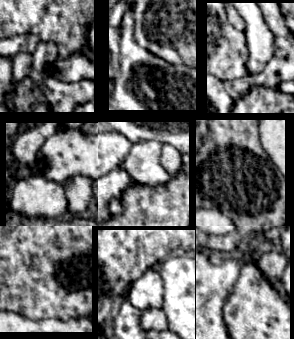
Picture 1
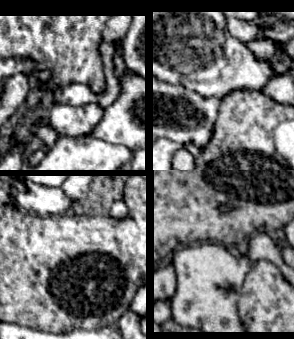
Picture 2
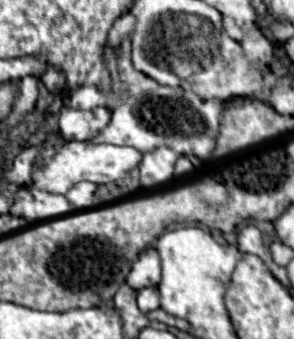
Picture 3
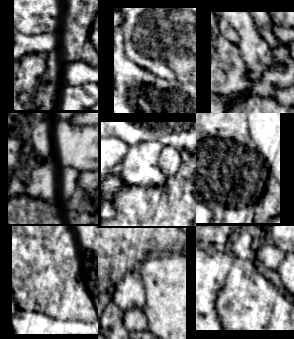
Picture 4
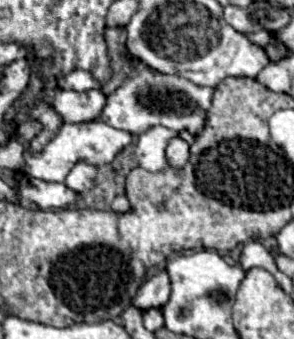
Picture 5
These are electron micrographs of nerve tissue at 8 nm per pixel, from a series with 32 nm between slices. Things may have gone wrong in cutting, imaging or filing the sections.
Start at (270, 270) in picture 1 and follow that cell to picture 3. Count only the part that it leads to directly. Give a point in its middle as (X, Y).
(281, 254)

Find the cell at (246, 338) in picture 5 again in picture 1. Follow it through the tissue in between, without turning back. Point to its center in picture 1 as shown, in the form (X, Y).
(270, 337)

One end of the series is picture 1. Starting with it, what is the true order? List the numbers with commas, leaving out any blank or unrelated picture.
1, 4, 3, 2, 5

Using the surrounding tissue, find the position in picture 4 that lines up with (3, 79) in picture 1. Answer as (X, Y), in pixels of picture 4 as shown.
(39, 74)

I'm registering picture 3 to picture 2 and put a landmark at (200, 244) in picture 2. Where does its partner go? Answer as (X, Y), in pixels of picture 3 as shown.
(185, 226)

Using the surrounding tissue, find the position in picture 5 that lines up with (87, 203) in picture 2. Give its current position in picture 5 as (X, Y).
(89, 197)

